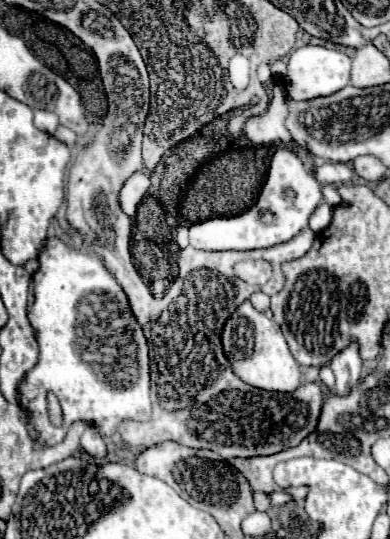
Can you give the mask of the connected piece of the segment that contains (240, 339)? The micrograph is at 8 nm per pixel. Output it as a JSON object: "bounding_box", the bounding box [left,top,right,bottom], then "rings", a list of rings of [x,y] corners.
{"bounding_box":[221,300,301,392],"rings":[[[249,300],[237,306],[235,312],[227,318],[221,332],[221,344],[233,372],[243,382],[261,390],[275,392],[293,392],[301,384],[299,364],[293,360],[281,328],[277,328],[277,324],[269,320],[263,312],[255,310]]]}

